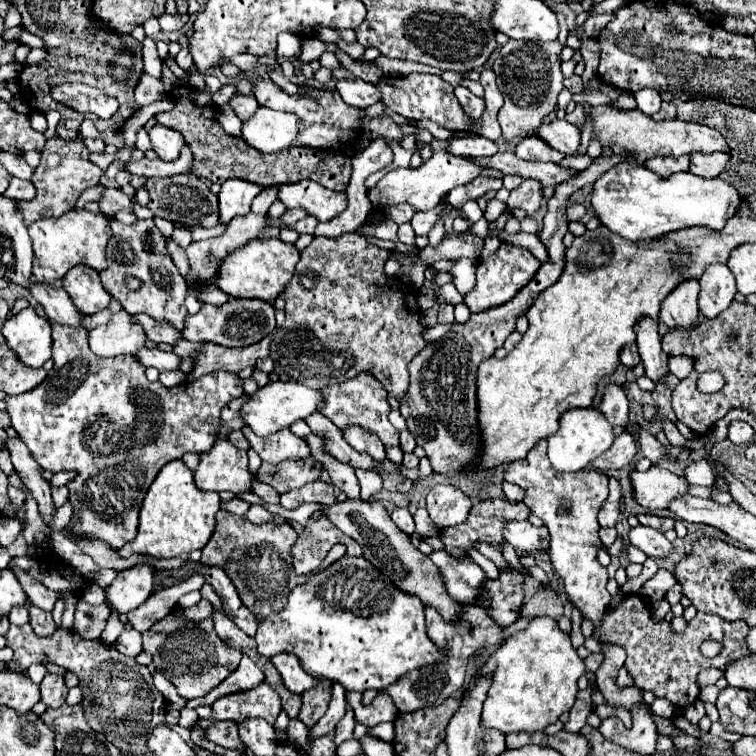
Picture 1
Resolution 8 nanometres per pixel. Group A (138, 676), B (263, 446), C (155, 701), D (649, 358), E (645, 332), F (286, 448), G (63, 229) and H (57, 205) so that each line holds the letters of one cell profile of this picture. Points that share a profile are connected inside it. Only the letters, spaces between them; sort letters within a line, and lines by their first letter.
A C
B F
D E
G
H

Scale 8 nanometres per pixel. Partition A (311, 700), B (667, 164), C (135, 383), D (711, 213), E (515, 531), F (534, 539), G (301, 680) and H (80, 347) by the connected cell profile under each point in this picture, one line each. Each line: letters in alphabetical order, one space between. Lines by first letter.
A
B
C H
D
E F
G

